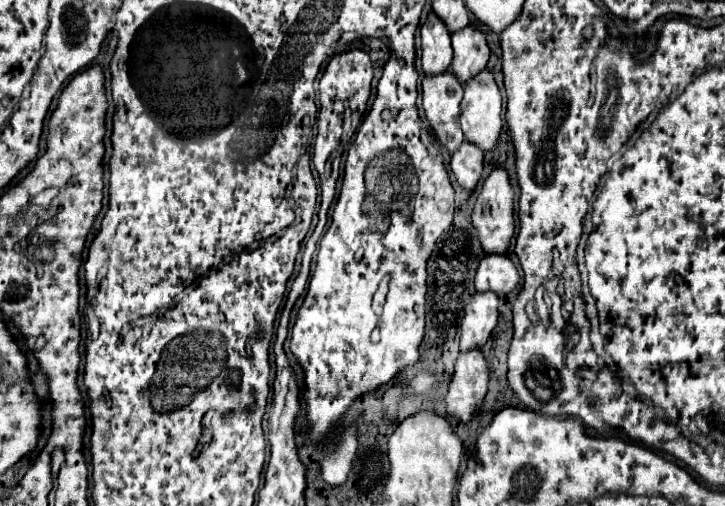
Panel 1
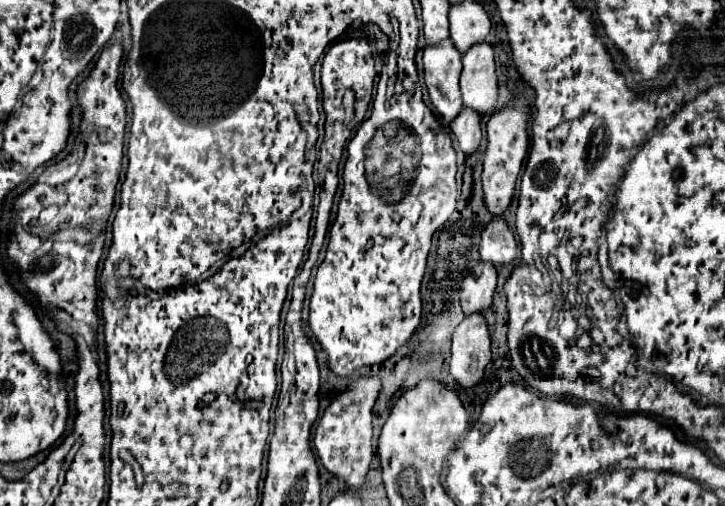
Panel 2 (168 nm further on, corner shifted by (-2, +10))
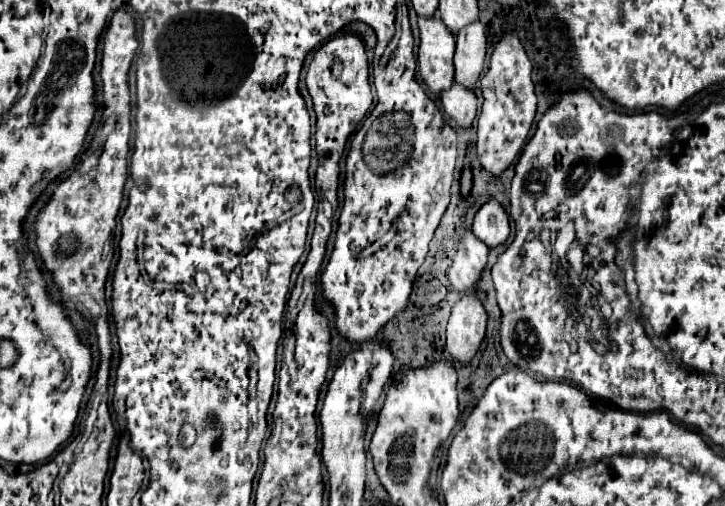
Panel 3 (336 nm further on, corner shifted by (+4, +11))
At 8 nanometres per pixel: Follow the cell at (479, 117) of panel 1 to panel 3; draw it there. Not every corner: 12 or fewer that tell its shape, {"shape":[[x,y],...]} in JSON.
{"shape":[[480,21],[456,33],[456,83],[474,89],[484,69]]}

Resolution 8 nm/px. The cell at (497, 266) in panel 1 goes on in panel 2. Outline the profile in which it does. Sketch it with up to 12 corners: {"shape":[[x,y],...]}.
{"shape":[[500,218],[482,232],[480,258],[512,264],[516,238]]}

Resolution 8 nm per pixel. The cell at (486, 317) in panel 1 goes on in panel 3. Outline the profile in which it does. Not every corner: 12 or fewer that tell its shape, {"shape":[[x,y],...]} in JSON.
{"shape":[[472,231],[458,243],[448,271],[460,293],[474,289],[488,247]]}

